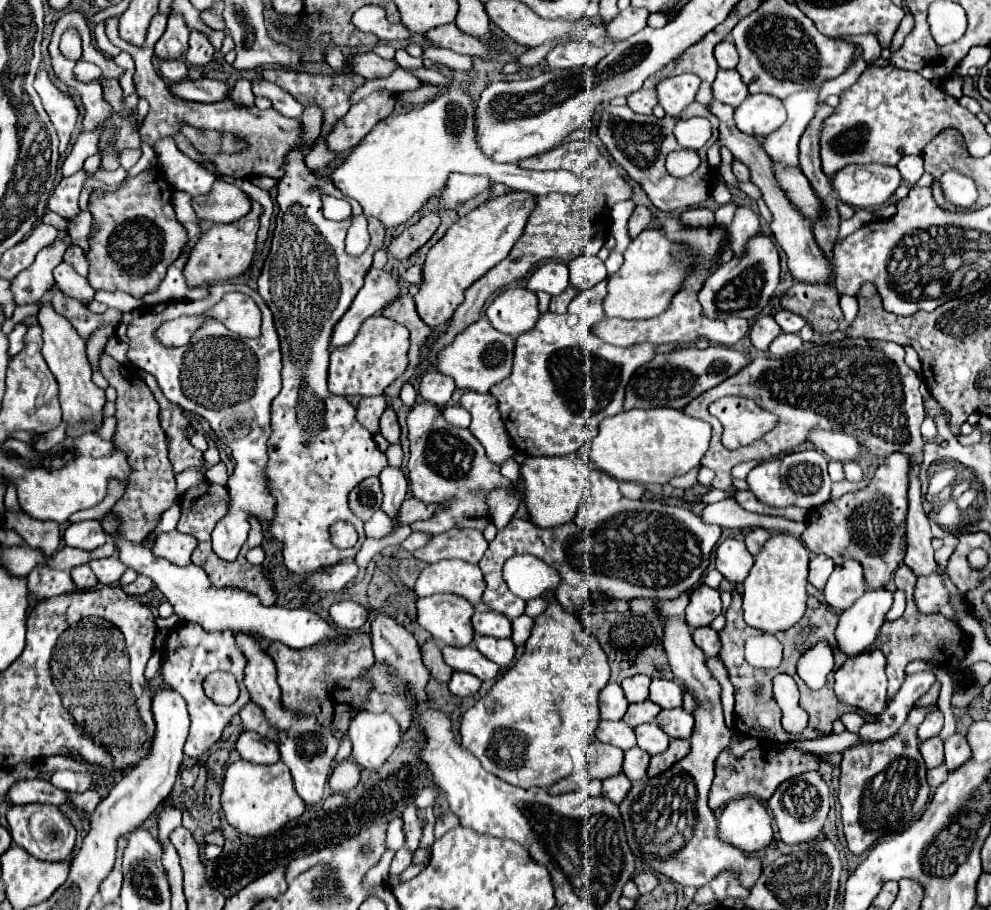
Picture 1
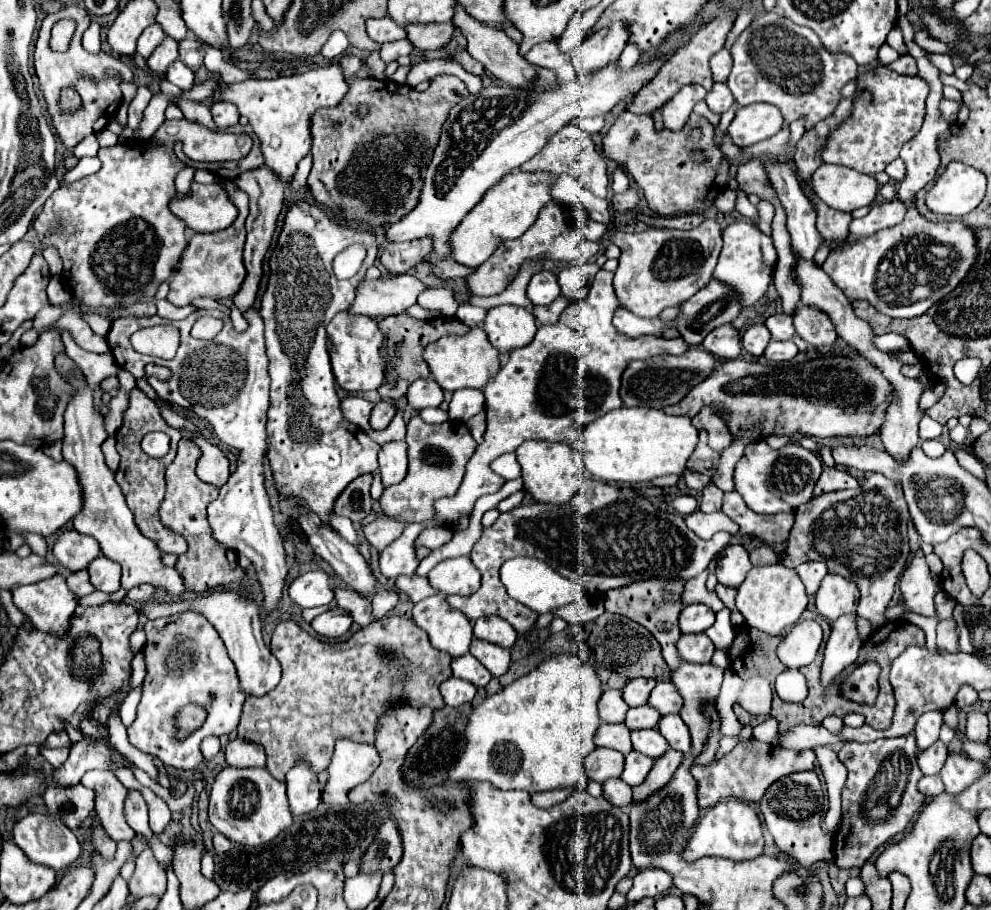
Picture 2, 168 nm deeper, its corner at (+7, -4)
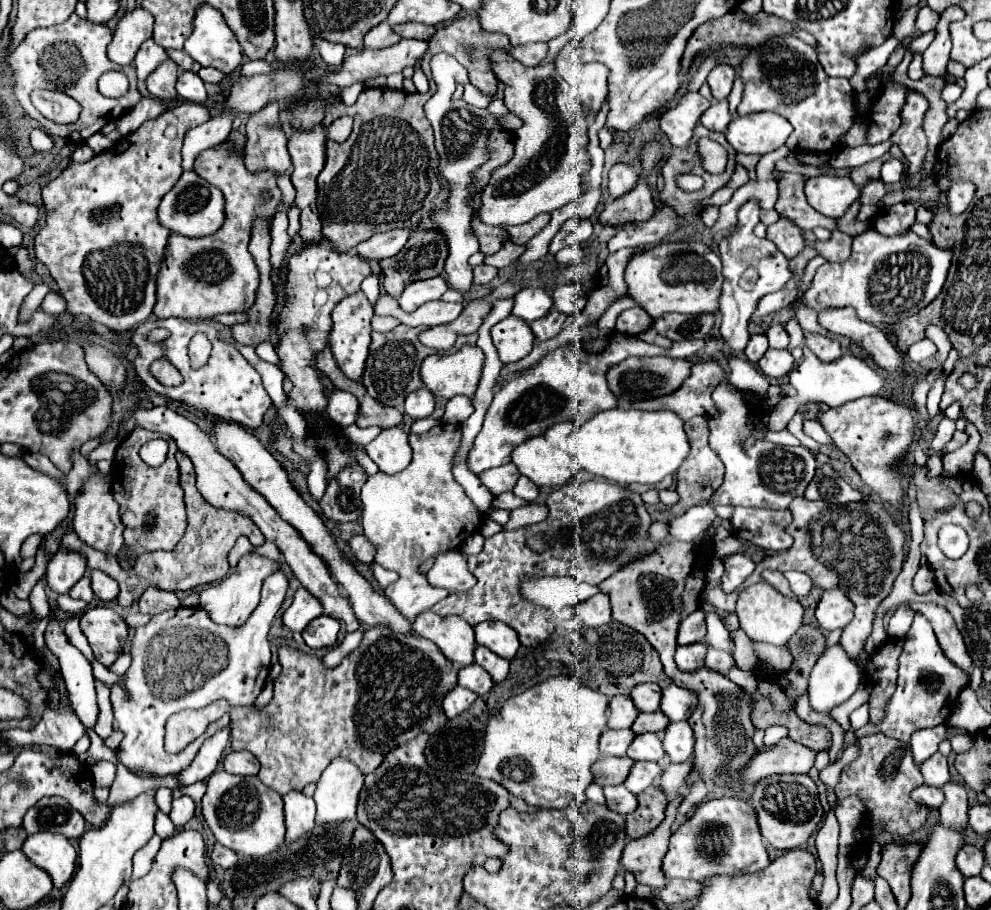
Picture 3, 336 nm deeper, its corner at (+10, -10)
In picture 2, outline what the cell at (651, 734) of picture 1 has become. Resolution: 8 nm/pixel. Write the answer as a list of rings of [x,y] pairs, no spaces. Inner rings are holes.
[[[649,728],[649,730],[635,730],[631,734],[633,750],[647,754],[651,758],[659,758],[667,750],[667,740],[659,734],[659,730]]]

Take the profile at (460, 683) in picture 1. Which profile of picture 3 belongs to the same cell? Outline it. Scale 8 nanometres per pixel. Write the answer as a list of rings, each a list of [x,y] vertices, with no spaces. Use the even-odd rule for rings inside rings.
[[[462,686],[454,688],[452,692],[446,694],[442,706],[444,706],[444,712],[448,718],[456,718],[458,714],[462,714],[466,708],[470,708],[470,704],[476,700],[478,696],[472,694],[472,690],[466,690]]]

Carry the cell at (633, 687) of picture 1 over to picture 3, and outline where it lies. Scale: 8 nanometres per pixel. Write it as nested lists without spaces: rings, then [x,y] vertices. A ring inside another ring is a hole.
[[[638,684],[632,690],[632,700],[640,712],[656,712],[660,710],[662,688],[658,684]]]

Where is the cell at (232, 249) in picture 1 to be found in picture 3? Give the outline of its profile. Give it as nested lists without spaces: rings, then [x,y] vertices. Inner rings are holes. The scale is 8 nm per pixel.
[[[230,140],[202,152],[194,160],[194,172],[222,190],[226,200],[226,222],[216,234],[204,238],[184,238],[180,234],[168,238],[164,260],[156,276],[156,306],[152,314],[158,320],[172,316],[184,320],[210,320],[218,314],[246,312],[254,304],[260,284],[260,272],[248,252],[252,224],[256,220],[272,222],[282,200],[276,172],[248,172],[244,150],[236,150]],[[262,190],[270,190],[270,202],[262,202]]]

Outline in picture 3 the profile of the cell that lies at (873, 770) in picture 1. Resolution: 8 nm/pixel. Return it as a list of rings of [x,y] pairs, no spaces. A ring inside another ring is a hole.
[[[872,734],[858,740],[860,744],[860,756],[852,764],[844,766],[840,774],[840,782],[836,786],[836,796],[860,796],[868,810],[868,820],[872,826],[882,826],[884,832],[892,836],[906,836],[914,830],[922,828],[928,816],[928,808],[914,802],[910,798],[910,792],[924,784],[922,774],[918,766],[912,760],[910,746],[900,740],[890,740],[890,736],[884,734]]]

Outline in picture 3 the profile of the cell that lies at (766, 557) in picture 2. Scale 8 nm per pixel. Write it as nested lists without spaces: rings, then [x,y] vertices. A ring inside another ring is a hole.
[[[764,570],[764,580],[768,582],[768,584],[772,584],[782,596],[788,596],[788,598],[792,598],[792,600],[796,600],[796,596],[792,594],[792,590],[790,590],[790,586],[788,586],[788,580],[784,578],[784,574],[782,572],[774,572],[774,570]]]

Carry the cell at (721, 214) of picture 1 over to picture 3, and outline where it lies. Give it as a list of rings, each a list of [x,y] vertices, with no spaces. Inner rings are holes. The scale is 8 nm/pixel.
[[[662,242],[652,250],[636,254],[626,268],[628,296],[634,298],[638,304],[642,304],[642,308],[652,318],[658,318],[666,312],[716,314],[722,282],[724,282],[722,262],[718,254],[714,254],[702,242]]]

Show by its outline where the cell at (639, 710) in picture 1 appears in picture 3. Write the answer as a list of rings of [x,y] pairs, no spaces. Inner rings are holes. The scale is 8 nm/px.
[[[640,712],[640,716],[636,718],[636,724],[632,726],[632,730],[636,734],[644,734],[644,732],[662,732],[664,726],[668,726],[670,720],[668,716],[664,716],[662,712],[650,712],[650,714],[644,714]]]

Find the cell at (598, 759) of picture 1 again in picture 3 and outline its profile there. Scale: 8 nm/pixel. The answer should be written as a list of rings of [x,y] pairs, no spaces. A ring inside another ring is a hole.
[[[624,756],[624,758],[600,758],[594,766],[592,766],[592,774],[594,774],[594,782],[600,786],[610,786],[610,784],[622,784],[630,770],[632,770],[634,762]]]

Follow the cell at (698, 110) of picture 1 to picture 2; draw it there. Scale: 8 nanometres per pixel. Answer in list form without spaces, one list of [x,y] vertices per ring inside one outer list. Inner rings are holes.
[[[623,112],[617,116],[609,132],[603,136],[601,150],[605,158],[623,168],[635,184],[643,190],[643,196],[649,208],[657,216],[677,216],[682,214],[699,213],[711,206],[715,198],[727,188],[727,158],[713,144],[713,124],[709,124],[703,116],[695,112],[689,116],[687,126],[683,130],[655,130],[651,116],[637,116],[631,112]],[[693,128],[701,128],[703,140],[699,146],[687,142],[687,134]],[[693,152],[703,154],[703,162],[695,162]]]

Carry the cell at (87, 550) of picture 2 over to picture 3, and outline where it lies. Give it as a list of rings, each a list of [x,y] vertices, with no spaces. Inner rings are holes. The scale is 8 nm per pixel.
[[[56,552],[46,570],[46,582],[56,594],[68,594],[70,588],[84,576],[86,558],[78,552]]]

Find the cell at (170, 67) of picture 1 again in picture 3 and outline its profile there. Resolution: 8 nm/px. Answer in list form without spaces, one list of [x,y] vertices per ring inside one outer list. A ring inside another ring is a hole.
[[[182,70],[178,74],[178,82],[176,82],[176,90],[178,94],[188,100],[188,102],[206,102],[208,94],[206,94],[206,88],[204,88],[204,82],[194,74],[194,72],[186,72]]]

